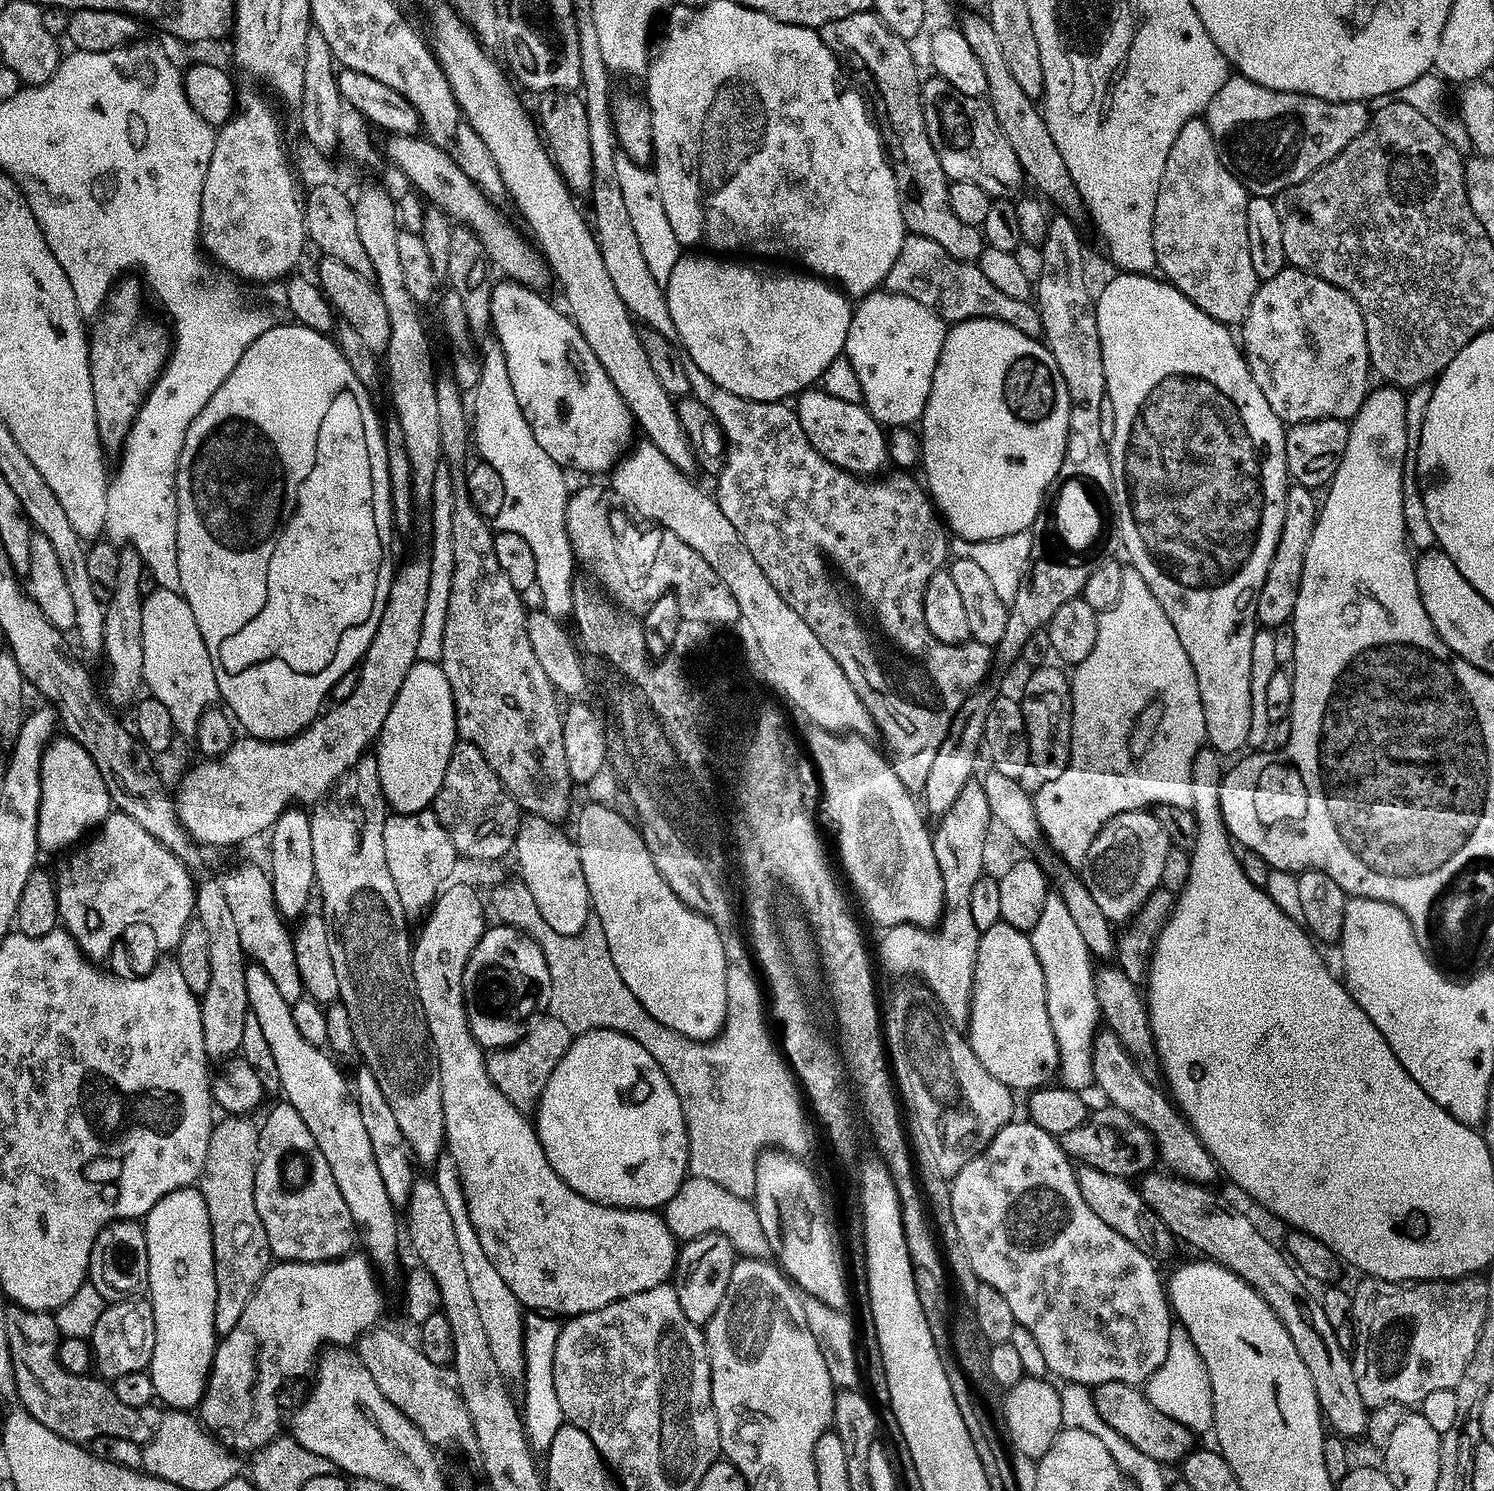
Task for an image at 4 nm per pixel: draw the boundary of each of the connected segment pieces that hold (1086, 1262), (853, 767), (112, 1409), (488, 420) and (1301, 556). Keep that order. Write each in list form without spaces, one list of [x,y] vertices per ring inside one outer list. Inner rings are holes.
[[[1031,1122],[1010,1123],[992,1137],[994,1137],[992,1145],[989,1148],[987,1145],[981,1155],[974,1156],[951,1181],[955,1221],[958,1224],[961,1240],[967,1253],[970,1254],[971,1265],[974,1266],[977,1278],[981,1284],[998,1290],[998,1294],[1002,1294],[1002,1298],[1006,1298],[1006,1303],[1010,1305],[1010,1311],[1013,1312],[1017,1325],[1025,1327],[1034,1334],[1034,1339],[1038,1342],[1043,1357],[1046,1358],[1049,1373],[1053,1377],[1061,1376],[1061,1381],[1069,1384],[1085,1384],[1091,1389],[1106,1382],[1147,1385],[1152,1375],[1162,1366],[1162,1362],[1166,1362],[1174,1327],[1174,1313],[1168,1303],[1165,1283],[1162,1281],[1162,1276],[1160,1280],[1160,1272],[1156,1269],[1157,1261],[1138,1246],[1126,1242],[1122,1234],[1110,1230],[1110,1226],[1106,1226],[1106,1222],[1102,1222],[1102,1218],[1098,1218],[1098,1214],[1094,1214],[1094,1210],[1086,1206],[1086,1198],[1082,1198],[1082,1190],[1076,1181],[1077,1169],[1061,1148],[1057,1137]]]
[[[812,730],[809,734],[806,748],[818,769],[822,785],[822,816],[840,827],[840,860],[852,875],[857,890],[864,895],[864,904],[869,914],[881,924],[881,929],[901,926],[931,929],[941,923],[946,911],[944,875],[934,854],[933,833],[924,825],[917,797],[908,791],[902,778],[898,778],[889,757],[883,751],[880,753],[874,744],[858,735],[823,730]]]
[[[16,1306],[8,1314],[8,1341],[10,1358],[16,1379],[16,1398],[19,1405],[42,1426],[46,1426],[63,1440],[81,1446],[91,1444],[100,1437],[125,1438],[141,1446],[152,1440],[153,1425],[143,1417],[142,1410],[133,1410],[119,1401],[111,1385],[91,1375],[74,1376],[64,1371],[57,1349],[62,1337],[56,1325],[55,1315],[26,1312]],[[40,1360],[48,1360],[52,1376],[56,1380],[40,1380]]]
[[[493,350],[483,361],[480,384],[474,391],[474,431],[472,442],[483,463],[502,474],[506,490],[506,502],[501,513],[494,518],[495,529],[499,532],[522,534],[534,552],[538,567],[537,591],[542,598],[543,611],[558,621],[569,619],[574,612],[573,584],[578,561],[572,549],[568,534],[566,510],[570,499],[570,487],[565,469],[538,446],[538,438],[530,430],[518,406],[514,394],[514,382],[510,382],[510,370],[506,370],[503,352]]]
[[[1293,483],[1286,494],[1286,522],[1282,526],[1282,538],[1278,550],[1274,550],[1274,560],[1270,562],[1270,574],[1256,599],[1256,618],[1265,629],[1279,630],[1291,621],[1296,612],[1296,599],[1300,593],[1302,574],[1306,566],[1306,550],[1320,516],[1321,501],[1316,500],[1317,493],[1310,488],[1303,488]]]

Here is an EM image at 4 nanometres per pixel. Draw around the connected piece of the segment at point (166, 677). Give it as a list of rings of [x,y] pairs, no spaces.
[[[156,588],[147,593],[144,601],[144,609],[142,610],[143,619],[143,641],[145,642],[145,672],[144,672],[144,684],[147,691],[152,691],[152,696],[157,705],[166,710],[170,710],[170,718],[174,718],[174,726],[177,733],[181,737],[188,736],[188,738],[195,737],[198,730],[198,722],[202,722],[202,718],[208,712],[213,711],[221,703],[220,699],[220,687],[218,686],[218,678],[216,677],[216,671],[214,670],[214,662],[210,658],[210,650],[206,650],[206,642],[202,638],[202,630],[198,630],[198,618],[194,618],[194,610],[189,606],[188,601],[184,599],[183,595],[179,592],[171,592],[165,588]]]

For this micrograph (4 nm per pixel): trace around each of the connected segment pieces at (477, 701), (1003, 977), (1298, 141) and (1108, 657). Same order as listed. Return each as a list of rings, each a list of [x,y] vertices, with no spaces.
[[[467,479],[455,481],[454,516],[452,520],[454,546],[453,588],[450,610],[446,618],[446,642],[440,664],[450,682],[456,703],[456,731],[465,744],[473,744],[490,762],[494,774],[515,798],[521,813],[543,820],[564,822],[572,808],[574,781],[566,762],[564,716],[558,693],[553,688],[542,662],[534,658],[528,633],[529,609],[524,608],[521,593],[514,590],[502,566],[498,566],[496,538],[491,523],[468,497]]]
[[[1003,922],[982,932],[976,959],[976,989],[972,992],[971,1032],[970,1047],[982,1062],[982,1066],[986,1066],[993,1081],[1017,1093],[1031,1094],[1038,1088],[1049,1087],[1057,1079],[1060,1071],[1060,1051],[1054,1038],[1054,1026],[1050,1026],[1042,962],[1038,962],[1038,954],[1029,933],[1020,932],[1014,926]]]
[[[1232,74],[1229,75],[1226,86],[1222,86],[1218,94],[1214,94],[1206,119],[1210,134],[1214,134],[1214,146],[1222,162],[1243,182],[1244,189],[1253,197],[1275,198],[1288,188],[1297,188],[1302,182],[1309,180],[1322,166],[1338,158],[1338,154],[1342,154],[1342,150],[1346,150],[1346,146],[1350,146],[1354,138],[1362,135],[1370,123],[1368,108],[1369,105],[1364,102],[1335,104],[1297,92],[1270,90],[1266,86],[1250,82],[1245,76]]]
[[[1131,566],[1125,567],[1122,578],[1122,594],[1118,597],[1118,606],[1114,606],[1102,616],[1102,650],[1090,654],[1082,666],[1084,672],[1084,692],[1080,690],[1072,693],[1072,757],[1070,766],[1062,778],[1058,778],[1051,786],[1041,787],[1041,792],[1035,793],[1034,799],[1038,822],[1047,843],[1052,843],[1052,848],[1068,864],[1084,864],[1086,854],[1090,854],[1090,846],[1094,846],[1094,838],[1106,827],[1111,820],[1118,818],[1118,814],[1138,812],[1147,809],[1148,804],[1165,804],[1168,808],[1192,807],[1192,767],[1196,756],[1205,749],[1209,743],[1206,714],[1203,710],[1202,694],[1199,693],[1198,678],[1195,668],[1186,654],[1186,646],[1182,646],[1182,638],[1178,638],[1178,630],[1170,622],[1166,610],[1154,598],[1150,586],[1146,586],[1146,578],[1138,574],[1138,570]]]

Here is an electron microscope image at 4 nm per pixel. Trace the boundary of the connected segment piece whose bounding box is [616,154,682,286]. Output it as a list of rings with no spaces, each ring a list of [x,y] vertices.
[[[623,154],[617,155],[616,161],[622,195],[625,196],[626,207],[630,210],[630,222],[634,222],[634,231],[638,233],[646,266],[650,266],[654,282],[666,286],[670,282],[670,274],[674,274],[674,266],[678,266],[680,261],[682,245],[674,234],[674,226],[670,226],[670,218],[666,218],[666,206],[662,206],[662,186],[658,186],[658,178],[651,167],[636,164]]]

